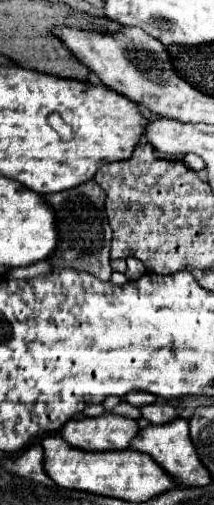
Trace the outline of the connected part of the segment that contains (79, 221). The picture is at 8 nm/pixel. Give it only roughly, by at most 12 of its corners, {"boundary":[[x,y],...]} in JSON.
{"boundary":[[104,190],[46,194],[58,212],[54,266],[110,280]]}

